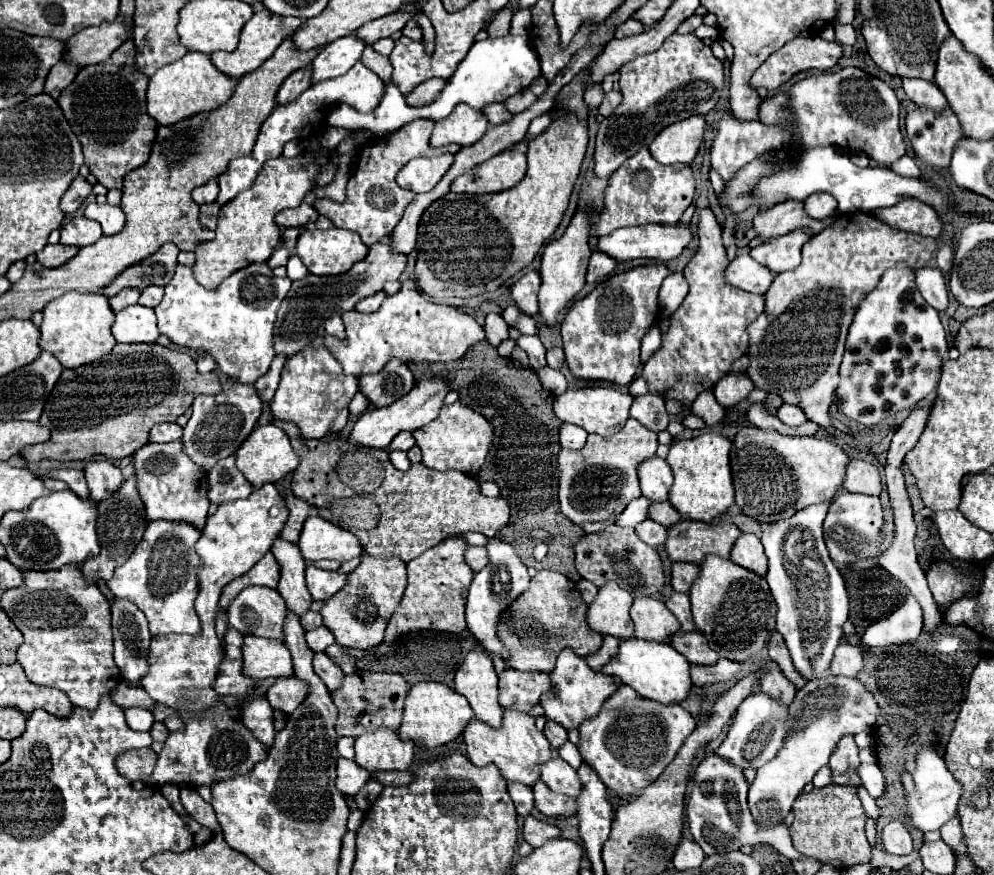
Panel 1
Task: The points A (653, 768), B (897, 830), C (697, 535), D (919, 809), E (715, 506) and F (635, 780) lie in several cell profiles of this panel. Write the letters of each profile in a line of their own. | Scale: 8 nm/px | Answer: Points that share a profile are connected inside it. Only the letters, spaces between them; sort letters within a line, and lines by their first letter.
A F
B
C
D
E

